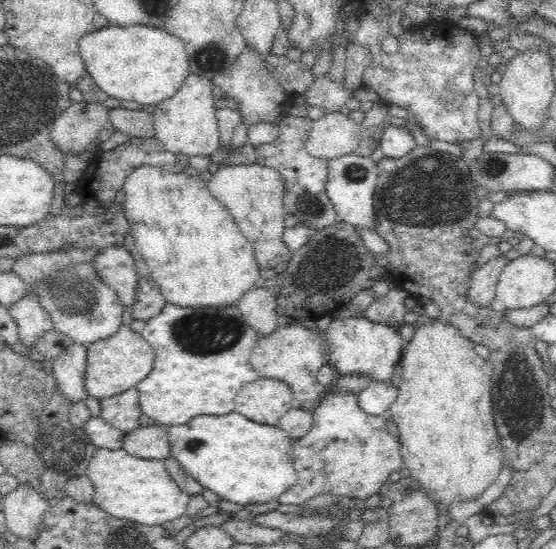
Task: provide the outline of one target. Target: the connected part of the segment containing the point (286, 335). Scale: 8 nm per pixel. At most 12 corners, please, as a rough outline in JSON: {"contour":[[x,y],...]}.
{"contour":[[289,322],[258,339],[258,377],[286,382],[293,407],[313,410],[327,392],[321,338]]}

